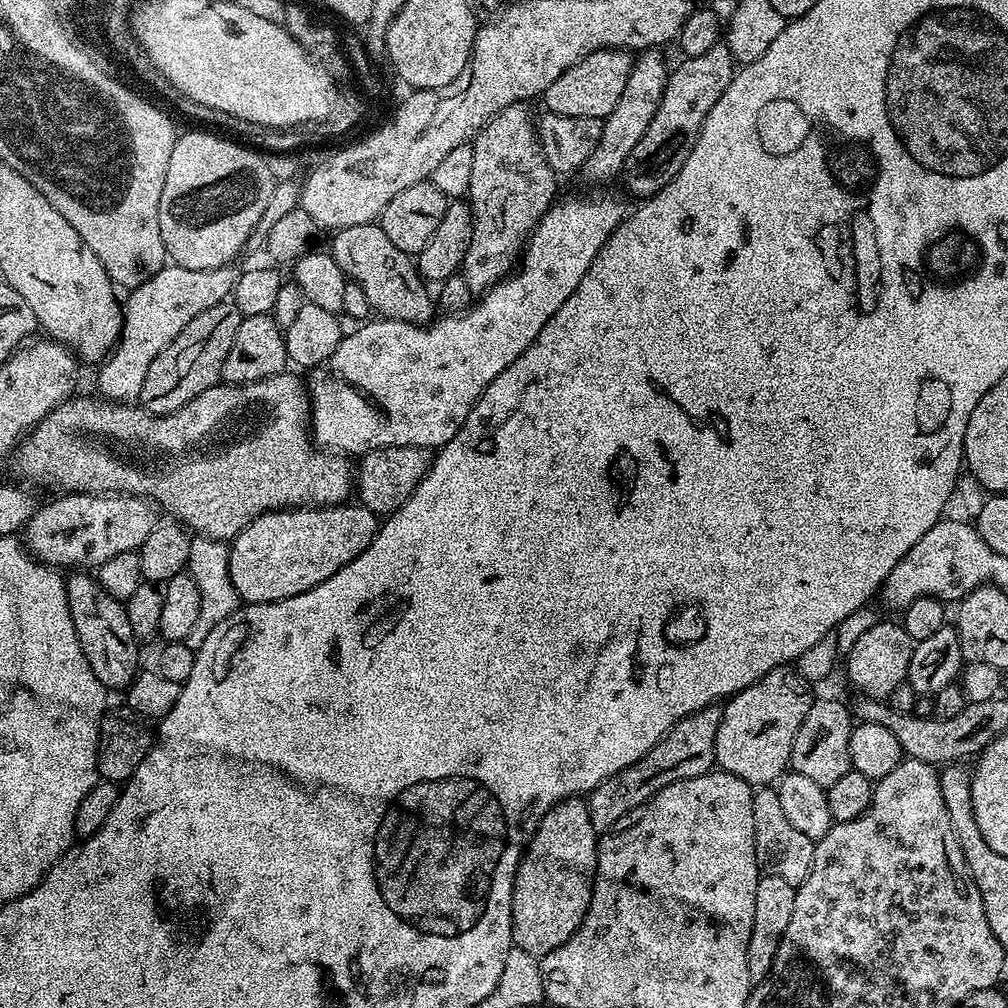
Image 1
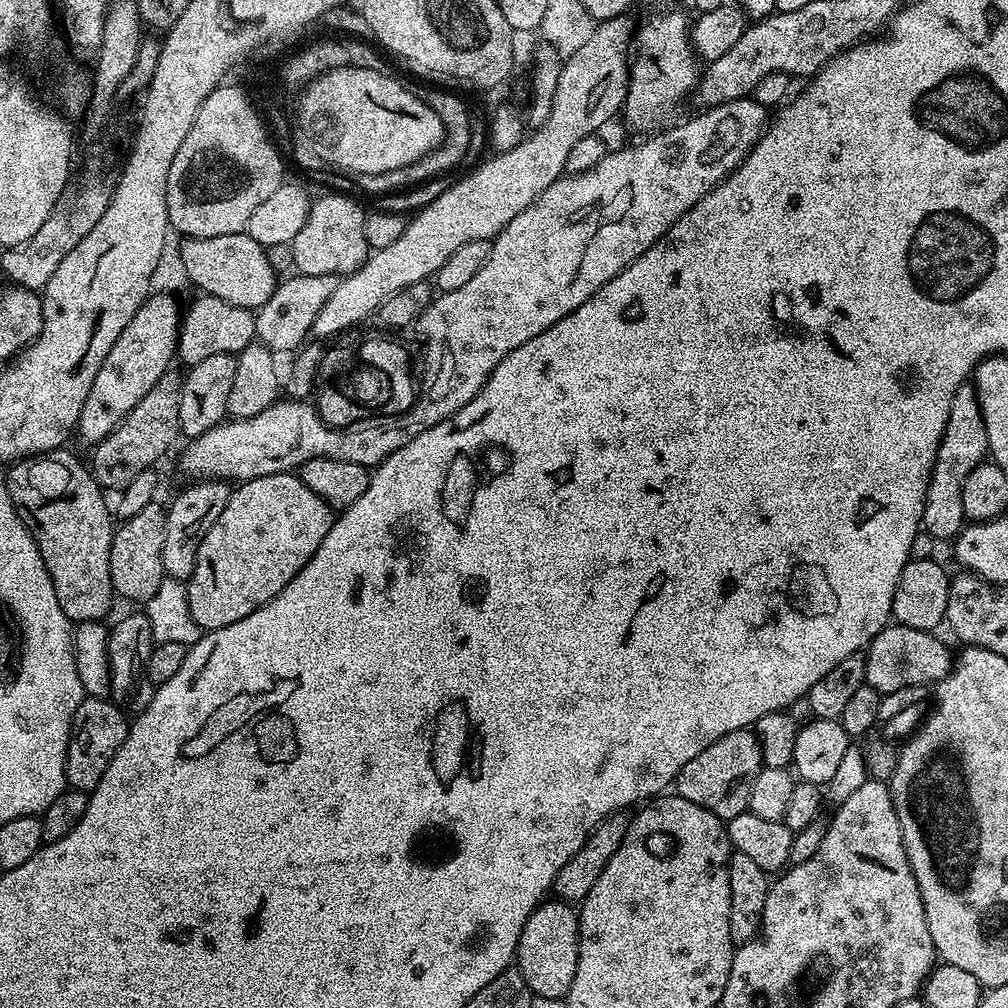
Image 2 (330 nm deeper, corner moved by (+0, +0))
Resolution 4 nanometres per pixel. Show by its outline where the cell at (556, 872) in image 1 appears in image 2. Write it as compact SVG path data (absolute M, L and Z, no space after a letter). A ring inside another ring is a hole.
M548 898L532 911L526 926L522 926L514 964L520 969L533 997L562 1000L567 997L570 982L574 982L574 974L578 970L579 949L580 918L577 909L563 900Z

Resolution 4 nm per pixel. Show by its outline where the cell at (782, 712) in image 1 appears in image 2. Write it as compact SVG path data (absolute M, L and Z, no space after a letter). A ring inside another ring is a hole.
M746 728L734 730L718 738L718 742L706 746L702 754L690 758L690 762L682 766L674 781L674 792L727 822L748 811L750 789L754 786L754 778L758 778L763 767L762 750L755 731Z

